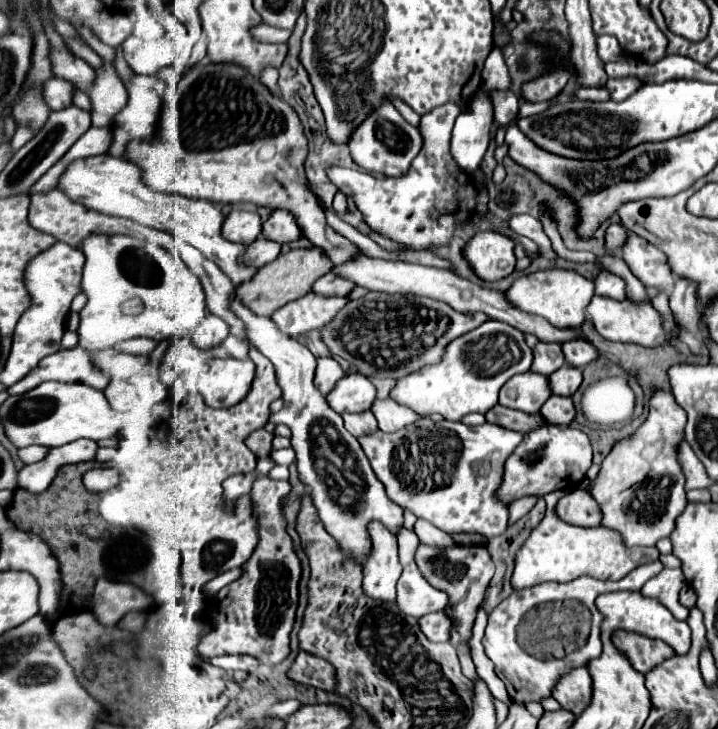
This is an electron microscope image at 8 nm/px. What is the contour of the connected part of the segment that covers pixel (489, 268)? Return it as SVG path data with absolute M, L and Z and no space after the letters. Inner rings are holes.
M479 232L469 240L465 256L477 276L491 282L501 280L515 270L513 248L515 242L499 232Z

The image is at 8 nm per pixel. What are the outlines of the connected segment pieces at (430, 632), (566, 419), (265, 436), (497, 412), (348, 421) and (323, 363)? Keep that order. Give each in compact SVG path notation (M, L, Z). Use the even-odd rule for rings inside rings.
M435 612L435 614L425 614L419 618L421 632L431 640L431 642L449 642L451 638L451 628L453 622L447 616L447 612Z
M551 396L543 408L541 414L547 422L557 424L557 426L567 426L575 418L575 406L569 396Z
M259 428L259 430L251 432L249 438L247 438L247 446L249 446L251 452L253 452L255 456L259 456L259 458L271 454L271 442L273 442L273 434L267 432L265 428Z
M495 406L493 410L489 410L485 414L487 422L493 422L493 424L499 424L499 426L505 426L505 428L511 428L511 430L519 430L519 432L529 432L529 430L535 430L537 426L545 426L545 420L541 418L541 414L525 414L521 410L511 410L511 408L505 408L505 406Z
M373 412L345 414L345 416L343 416L343 422L345 422L345 428L347 428L355 438L361 438L361 436L365 436L365 434L375 434L375 432L379 430Z
M319 358L317 360L317 374L315 374L315 386L317 390L327 396L329 390L333 390L333 384L337 384L345 372L333 358Z

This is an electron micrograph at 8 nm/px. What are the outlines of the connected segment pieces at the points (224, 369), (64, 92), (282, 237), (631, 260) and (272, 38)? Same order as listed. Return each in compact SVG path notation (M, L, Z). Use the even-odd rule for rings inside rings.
M215 358L199 378L199 392L207 406L229 408L241 402L255 378L255 364L249 360Z
M51 78L43 86L45 102L51 106L51 110L61 110L69 104L73 104L73 92L77 86L65 78Z
M277 208L271 212L269 220L263 224L263 234L269 240L285 244L285 242L297 240L301 236L301 228L297 226L297 222L289 210Z
M627 232L627 242L621 248L625 264L633 270L633 274L645 284L657 290L667 290L675 282L673 270L669 270L669 262L661 250L653 244L645 242L645 238Z
M260 24L252 28L251 33L259 42L267 43L286 43L289 39L289 30L283 28L275 28L275 26L267 26L267 24Z

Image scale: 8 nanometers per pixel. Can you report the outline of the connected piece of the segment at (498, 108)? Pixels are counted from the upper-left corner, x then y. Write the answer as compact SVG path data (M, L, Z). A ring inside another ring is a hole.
M491 90L491 100L493 100L493 108L495 108L495 124L507 124L511 120L515 120L517 116L517 108L519 108L519 100L513 92L505 90L505 92L497 92Z

